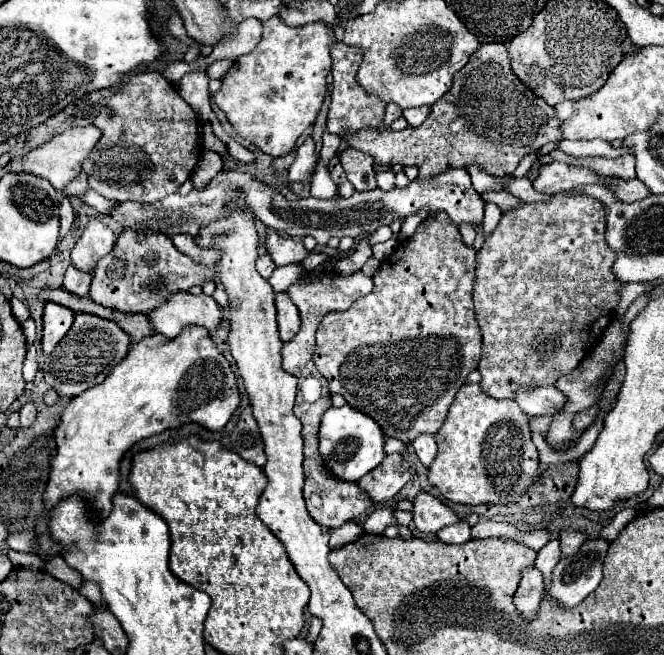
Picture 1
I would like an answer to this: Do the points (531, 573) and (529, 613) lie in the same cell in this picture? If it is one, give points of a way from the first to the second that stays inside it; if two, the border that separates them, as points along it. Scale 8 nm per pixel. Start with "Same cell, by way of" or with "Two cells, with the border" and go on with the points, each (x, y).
Same cell, by way of (537, 593)

